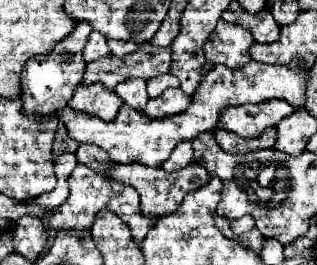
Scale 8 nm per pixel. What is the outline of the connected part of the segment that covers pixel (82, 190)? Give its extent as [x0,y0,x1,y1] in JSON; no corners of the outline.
[41,165,155,245]

